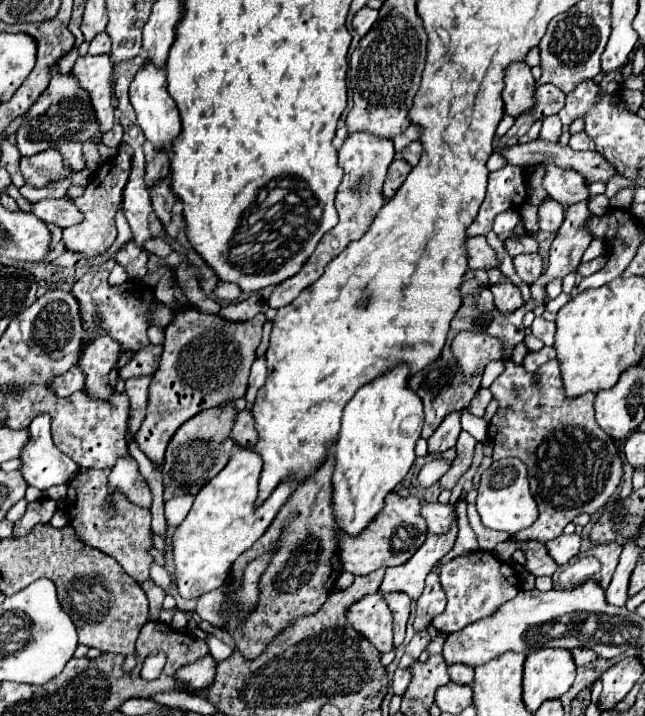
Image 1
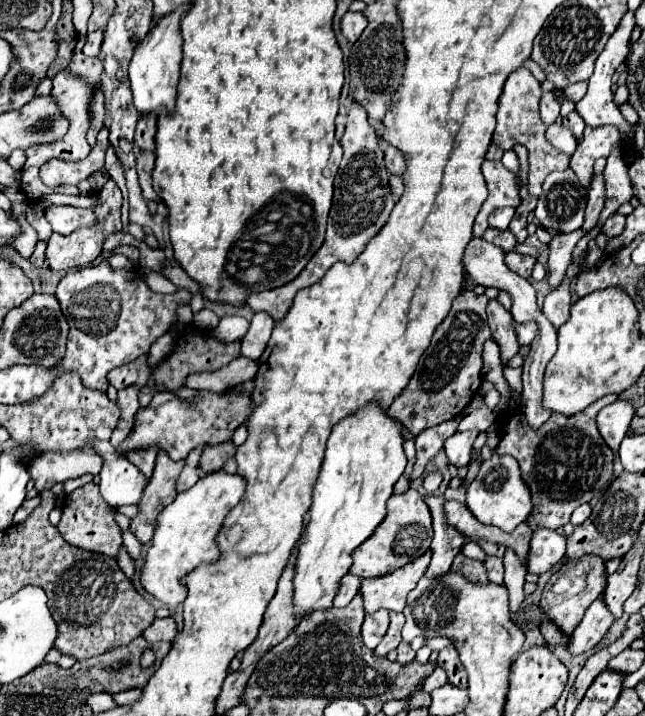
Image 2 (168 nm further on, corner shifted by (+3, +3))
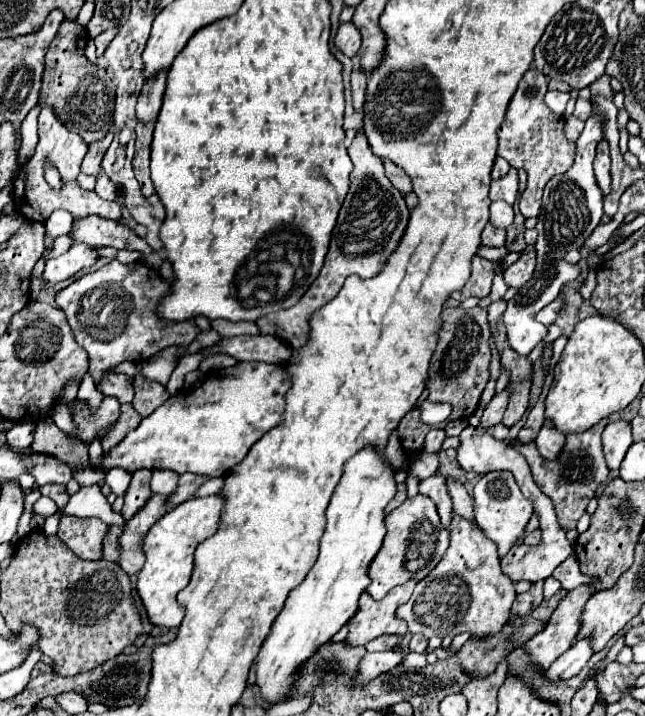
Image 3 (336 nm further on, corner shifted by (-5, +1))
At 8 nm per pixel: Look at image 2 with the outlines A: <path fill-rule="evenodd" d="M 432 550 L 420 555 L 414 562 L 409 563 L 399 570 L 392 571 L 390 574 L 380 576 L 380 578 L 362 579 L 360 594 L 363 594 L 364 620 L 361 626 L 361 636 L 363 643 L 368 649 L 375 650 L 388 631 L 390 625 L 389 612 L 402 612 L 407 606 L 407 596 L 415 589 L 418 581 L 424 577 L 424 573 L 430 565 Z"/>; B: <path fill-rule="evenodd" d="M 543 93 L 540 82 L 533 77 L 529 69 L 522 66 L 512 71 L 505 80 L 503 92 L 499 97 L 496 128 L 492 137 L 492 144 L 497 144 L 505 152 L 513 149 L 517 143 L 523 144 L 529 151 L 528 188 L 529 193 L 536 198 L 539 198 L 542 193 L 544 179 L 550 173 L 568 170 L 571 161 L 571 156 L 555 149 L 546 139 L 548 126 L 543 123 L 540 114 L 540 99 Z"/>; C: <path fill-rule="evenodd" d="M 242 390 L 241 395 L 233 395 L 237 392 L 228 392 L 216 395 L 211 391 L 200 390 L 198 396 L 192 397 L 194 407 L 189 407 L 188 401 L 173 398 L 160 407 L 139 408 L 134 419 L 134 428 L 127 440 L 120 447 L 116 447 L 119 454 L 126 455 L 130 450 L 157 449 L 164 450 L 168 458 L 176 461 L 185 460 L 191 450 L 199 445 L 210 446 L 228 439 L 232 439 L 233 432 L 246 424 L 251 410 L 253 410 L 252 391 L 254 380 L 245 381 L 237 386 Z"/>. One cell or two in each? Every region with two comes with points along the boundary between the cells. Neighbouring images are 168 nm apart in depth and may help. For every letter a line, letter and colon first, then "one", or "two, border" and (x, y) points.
A: two, border (388, 612), (382, 608), (372, 613), (365, 613)
B: one
C: one

